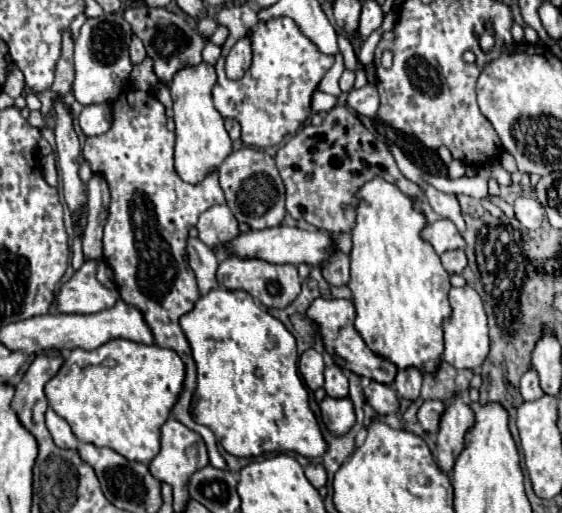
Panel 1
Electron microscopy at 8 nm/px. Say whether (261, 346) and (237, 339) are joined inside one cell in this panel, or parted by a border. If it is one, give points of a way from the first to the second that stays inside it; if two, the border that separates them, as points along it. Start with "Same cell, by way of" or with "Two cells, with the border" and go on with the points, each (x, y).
Same cell, by way of (249, 340)

